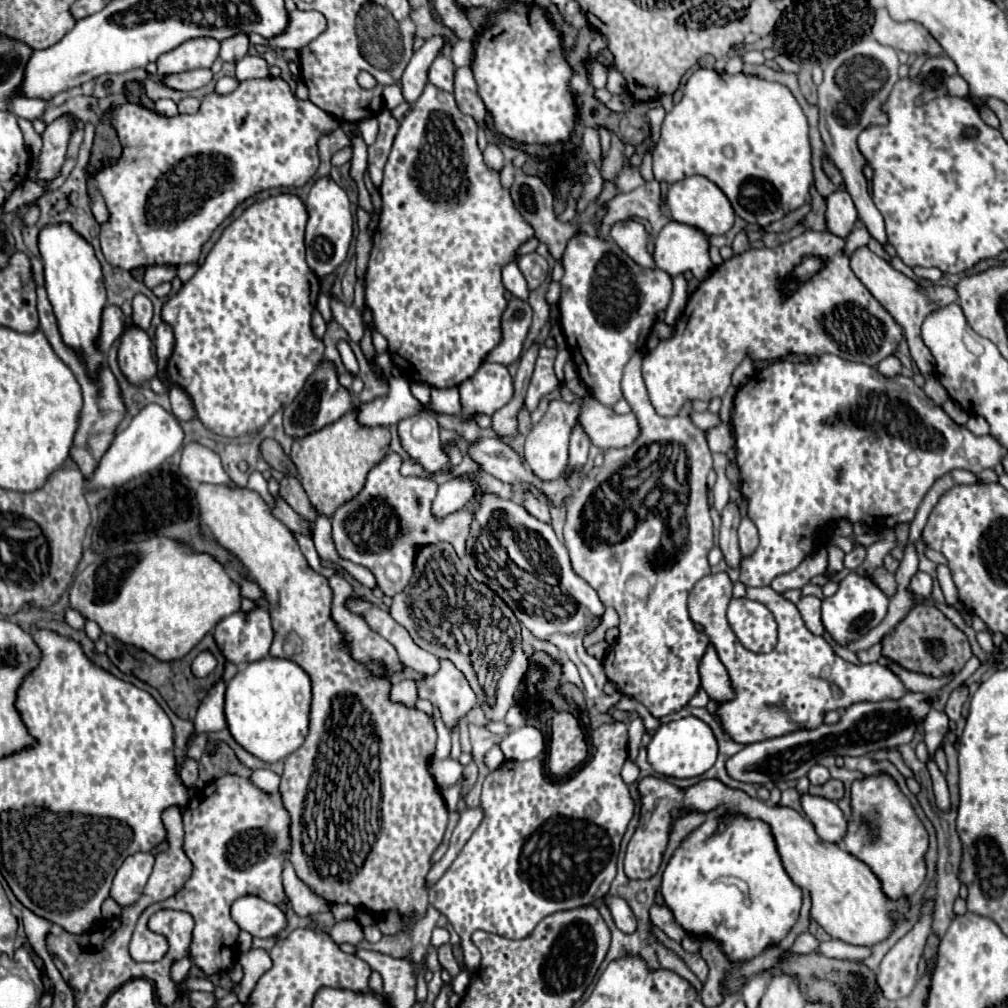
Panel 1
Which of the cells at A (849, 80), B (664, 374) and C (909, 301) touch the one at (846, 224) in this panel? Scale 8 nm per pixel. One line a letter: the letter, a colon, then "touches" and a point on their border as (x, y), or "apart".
A: touches (853, 202)
B: touches (834, 234)
C: apart

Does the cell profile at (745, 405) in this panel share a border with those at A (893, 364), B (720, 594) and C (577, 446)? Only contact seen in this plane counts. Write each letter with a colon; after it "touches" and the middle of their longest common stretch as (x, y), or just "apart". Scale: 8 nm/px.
A: touches (885, 375)
B: touches (758, 586)
C: apart

